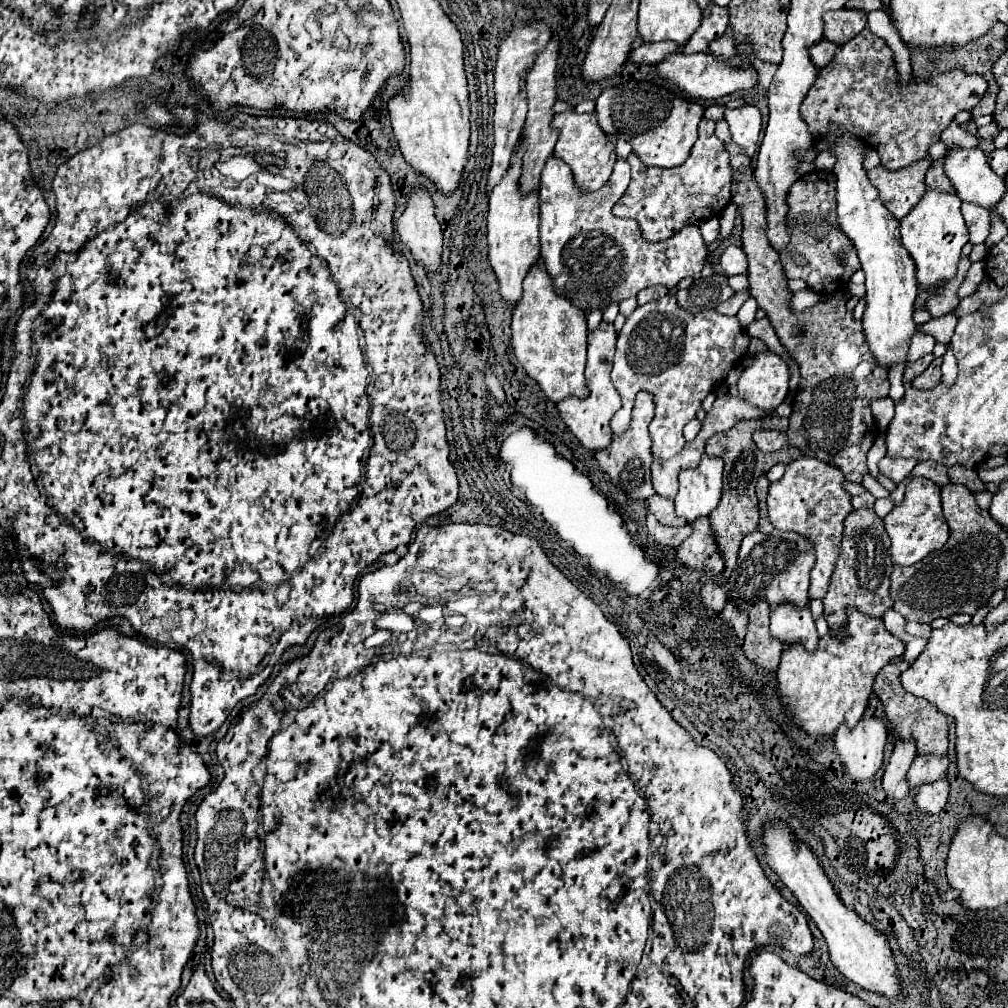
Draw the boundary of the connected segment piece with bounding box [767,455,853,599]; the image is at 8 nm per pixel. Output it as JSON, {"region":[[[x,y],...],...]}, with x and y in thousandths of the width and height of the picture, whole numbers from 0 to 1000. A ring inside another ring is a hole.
{"region":[[[793,453],[781,461],[779,471],[773,479],[763,483],[761,503],[763,517],[777,527],[789,527],[807,537],[811,547],[811,557],[805,566],[805,582],[803,594],[816,594],[822,582],[822,572],[828,563],[828,555],[832,549],[832,539],[836,531],[836,515],[846,507],[842,499],[842,489],[836,487],[836,469],[830,463],[824,463],[807,453]]]}

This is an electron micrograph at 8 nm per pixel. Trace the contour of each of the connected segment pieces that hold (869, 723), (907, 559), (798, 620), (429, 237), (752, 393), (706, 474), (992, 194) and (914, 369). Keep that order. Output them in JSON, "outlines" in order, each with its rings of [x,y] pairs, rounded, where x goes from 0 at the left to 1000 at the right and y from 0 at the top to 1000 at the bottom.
{"outlines":[[[[856,709],[856,713],[842,723],[838,717],[828,727],[828,743],[832,745],[838,765],[846,773],[860,775],[876,759],[876,747],[880,739],[880,719],[868,709]]],[[[906,473],[898,483],[896,497],[876,515],[878,527],[884,533],[884,551],[886,559],[890,561],[906,561],[912,559],[922,549],[934,545],[941,535],[941,521],[936,513],[934,505],[934,485],[918,475],[918,473]]],[[[775,598],[765,606],[765,630],[775,634],[779,642],[783,638],[797,638],[803,646],[809,646],[813,636],[805,604],[793,604],[787,598]]],[[[414,188],[408,193],[408,201],[394,219],[394,231],[402,245],[410,251],[410,257],[424,271],[438,269],[439,231],[432,217],[432,205],[424,189]]],[[[763,346],[749,350],[747,360],[737,366],[731,384],[741,400],[769,408],[783,388],[783,362]]],[[[697,451],[689,465],[674,469],[674,489],[670,493],[670,509],[684,519],[703,511],[715,495],[717,455]]],[[[951,148],[941,152],[938,170],[951,197],[957,201],[983,207],[995,197],[999,189],[997,178],[981,166],[973,148]]],[[[923,350],[918,352],[918,354],[914,354],[914,356],[910,356],[908,360],[902,360],[900,362],[900,366],[898,366],[898,376],[902,378],[902,376],[906,376],[906,374],[910,374],[910,372],[914,372],[920,364],[922,364],[922,360],[926,358],[927,352]]]]}

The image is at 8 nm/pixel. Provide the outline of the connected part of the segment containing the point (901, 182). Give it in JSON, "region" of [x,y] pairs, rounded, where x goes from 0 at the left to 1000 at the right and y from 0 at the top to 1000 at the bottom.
{"region":[[[920,154],[918,158],[890,170],[882,170],[876,164],[860,170],[862,180],[870,186],[876,203],[886,211],[888,217],[896,217],[916,195],[916,189],[920,188],[918,172],[924,162],[926,158]]]}

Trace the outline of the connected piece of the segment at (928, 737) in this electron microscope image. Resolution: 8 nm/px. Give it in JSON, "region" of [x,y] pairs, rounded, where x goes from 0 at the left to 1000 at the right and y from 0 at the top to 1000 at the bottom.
{"region":[[[898,656],[882,658],[878,660],[866,680],[866,688],[874,693],[878,701],[878,709],[886,719],[886,727],[892,735],[896,733],[906,733],[910,737],[910,747],[920,747],[920,749],[939,749],[939,731],[941,731],[941,715],[939,709],[930,705],[922,695],[912,693],[904,688],[900,688],[892,676],[892,670],[898,666]]]}

